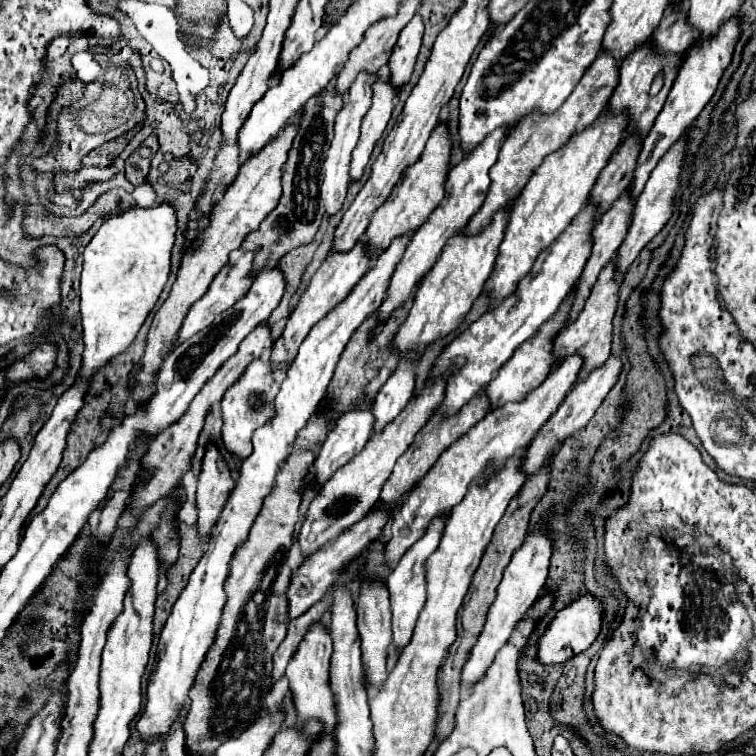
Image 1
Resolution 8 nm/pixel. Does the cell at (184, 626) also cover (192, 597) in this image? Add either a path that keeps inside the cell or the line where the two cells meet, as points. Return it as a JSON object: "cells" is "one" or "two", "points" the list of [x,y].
{"cells":"one","points":[[188,612]]}

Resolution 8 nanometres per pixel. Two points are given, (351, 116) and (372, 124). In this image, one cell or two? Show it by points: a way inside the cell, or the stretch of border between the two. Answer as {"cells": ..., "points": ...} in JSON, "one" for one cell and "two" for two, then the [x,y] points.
{"cells":"two","points":[[350,182],[349,170],[352,153],[360,138],[363,118],[371,107],[373,84],[378,80],[378,77]]}

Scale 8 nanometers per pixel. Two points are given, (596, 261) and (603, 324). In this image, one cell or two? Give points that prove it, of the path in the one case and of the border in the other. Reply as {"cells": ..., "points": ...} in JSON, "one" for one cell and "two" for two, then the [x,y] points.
{"cells":"two","points":[[575,319],[581,313],[586,299],[589,298],[590,291],[593,284],[597,281],[602,267],[605,267],[605,264],[610,259],[617,256]]}

